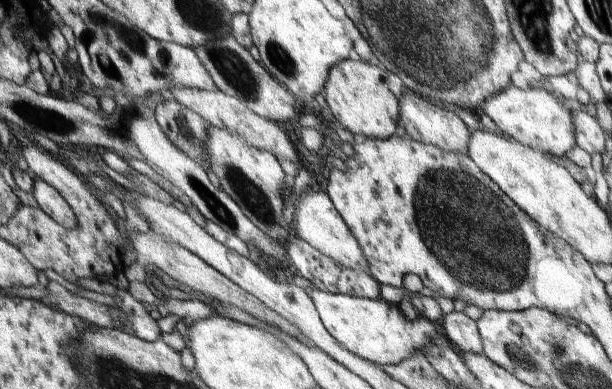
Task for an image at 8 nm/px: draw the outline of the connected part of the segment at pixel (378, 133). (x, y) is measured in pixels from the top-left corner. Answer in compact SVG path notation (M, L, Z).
M356 56L338 60L328 68L326 80L322 84L322 98L334 120L350 134L364 138L390 138L396 134L398 100L388 90L384 72Z

